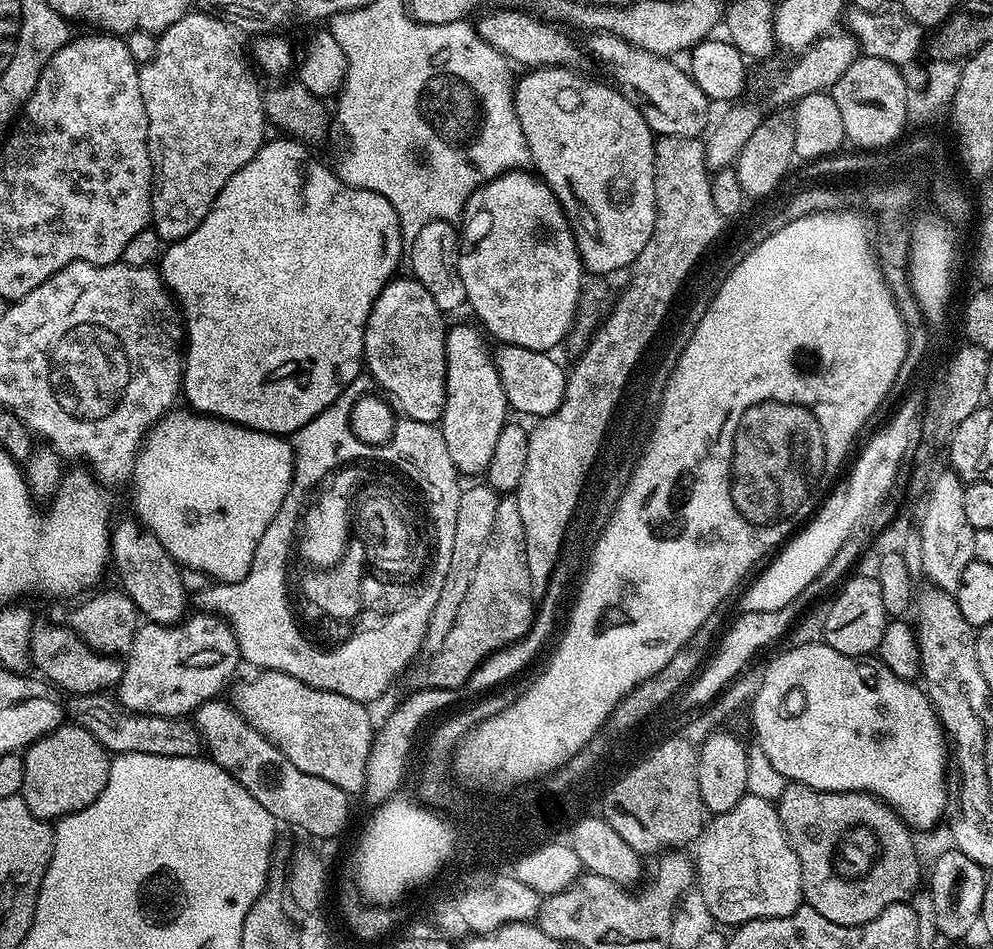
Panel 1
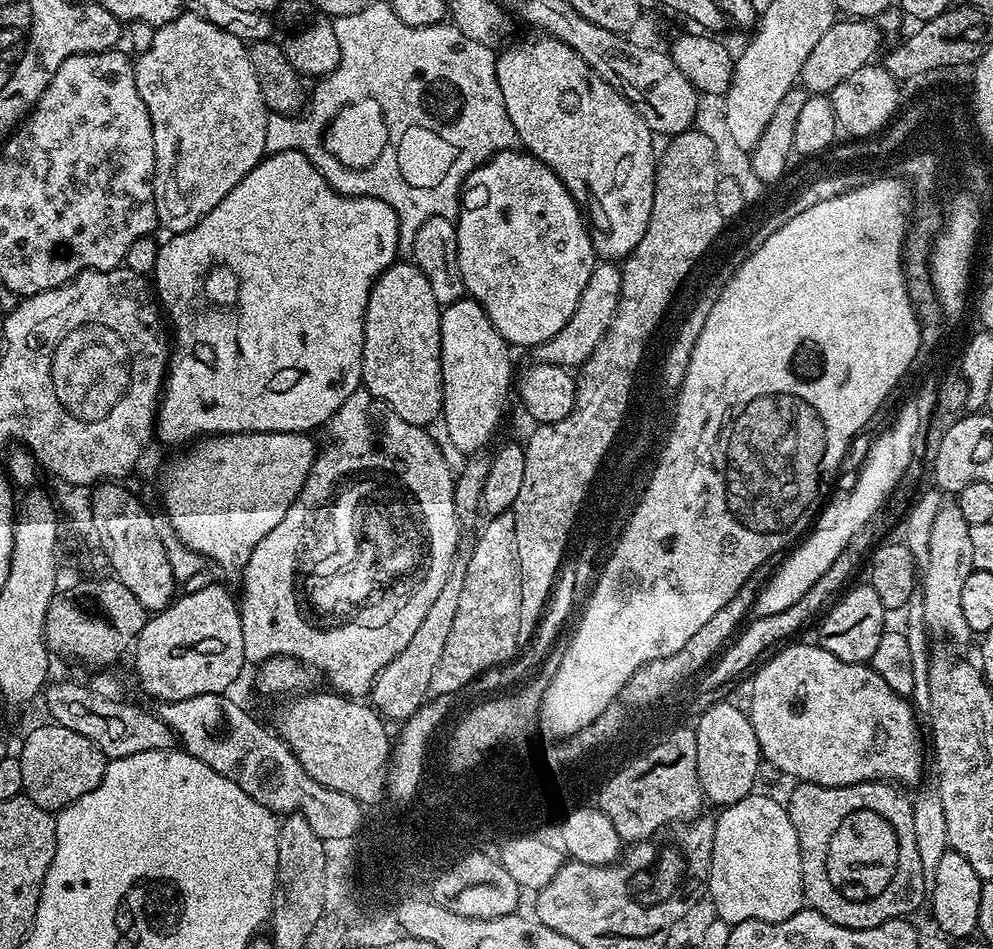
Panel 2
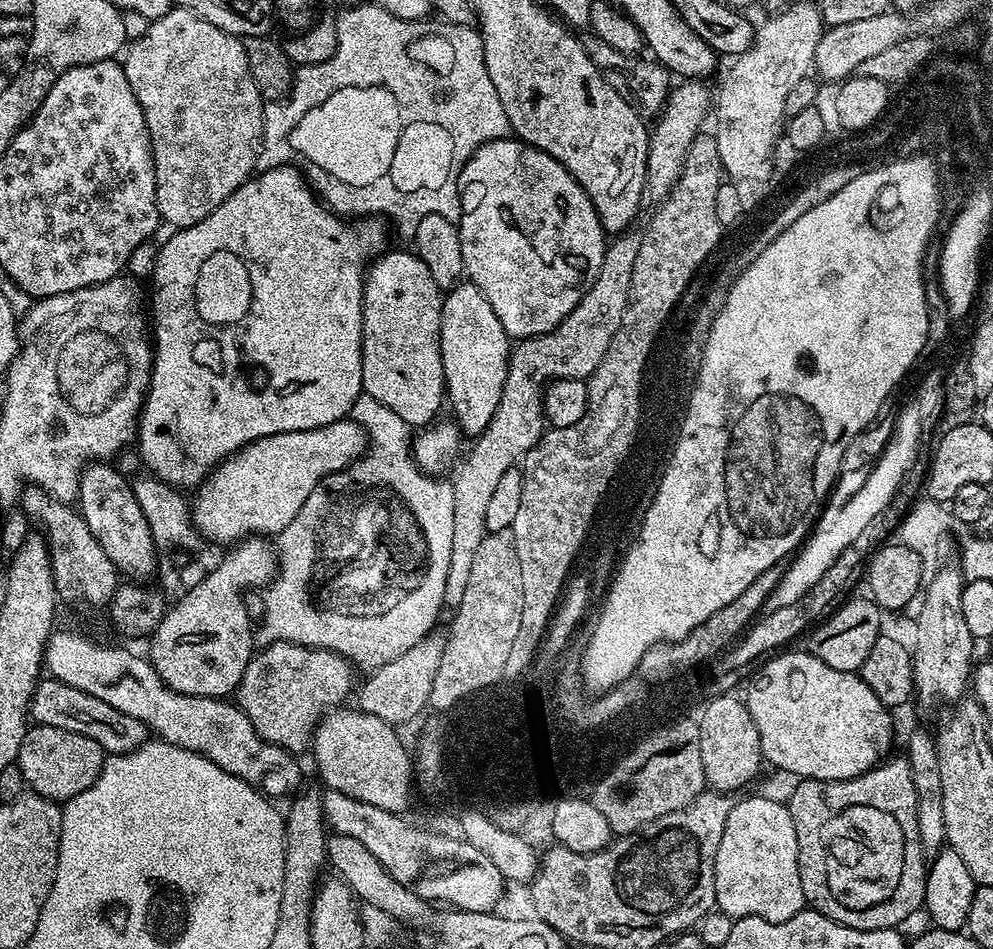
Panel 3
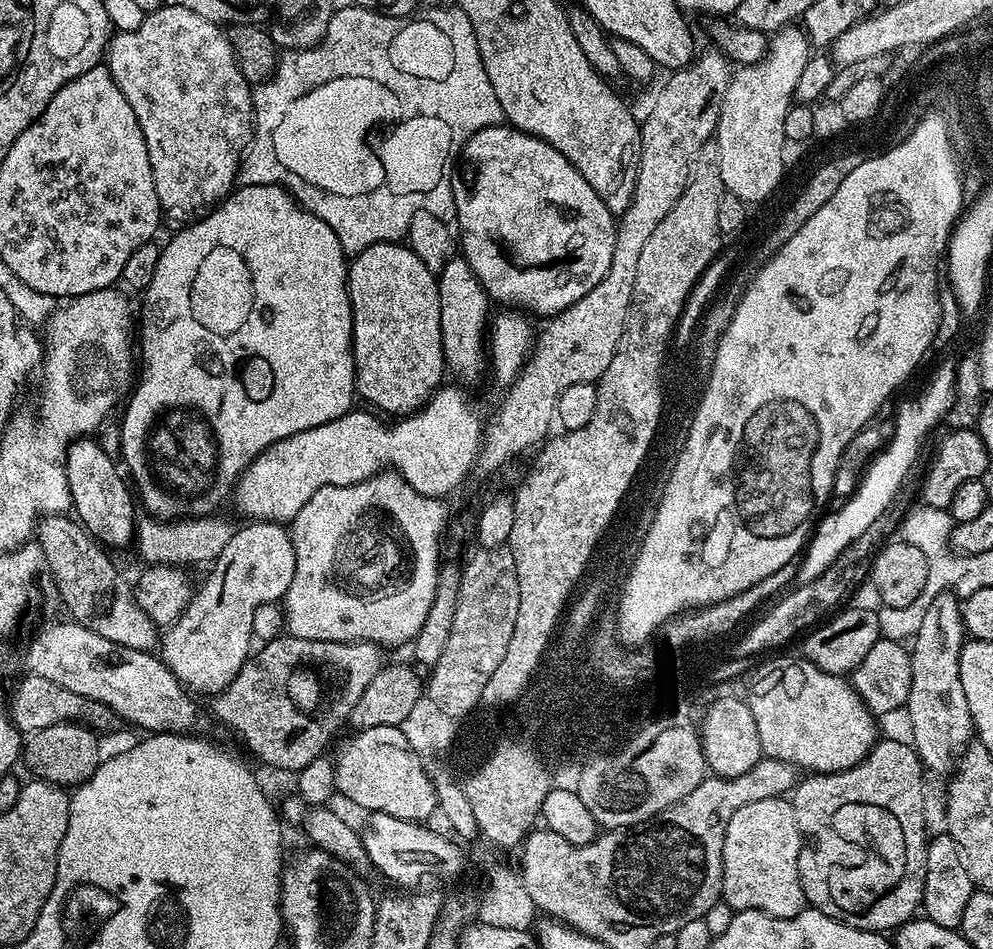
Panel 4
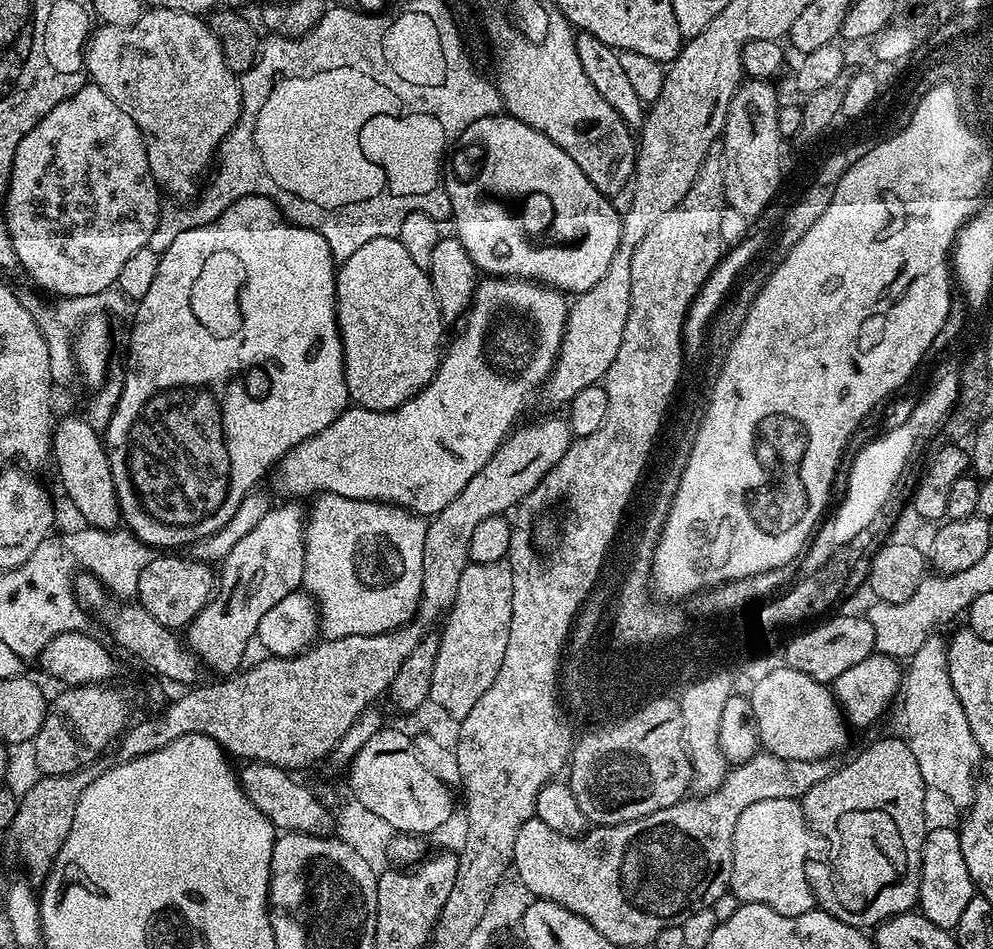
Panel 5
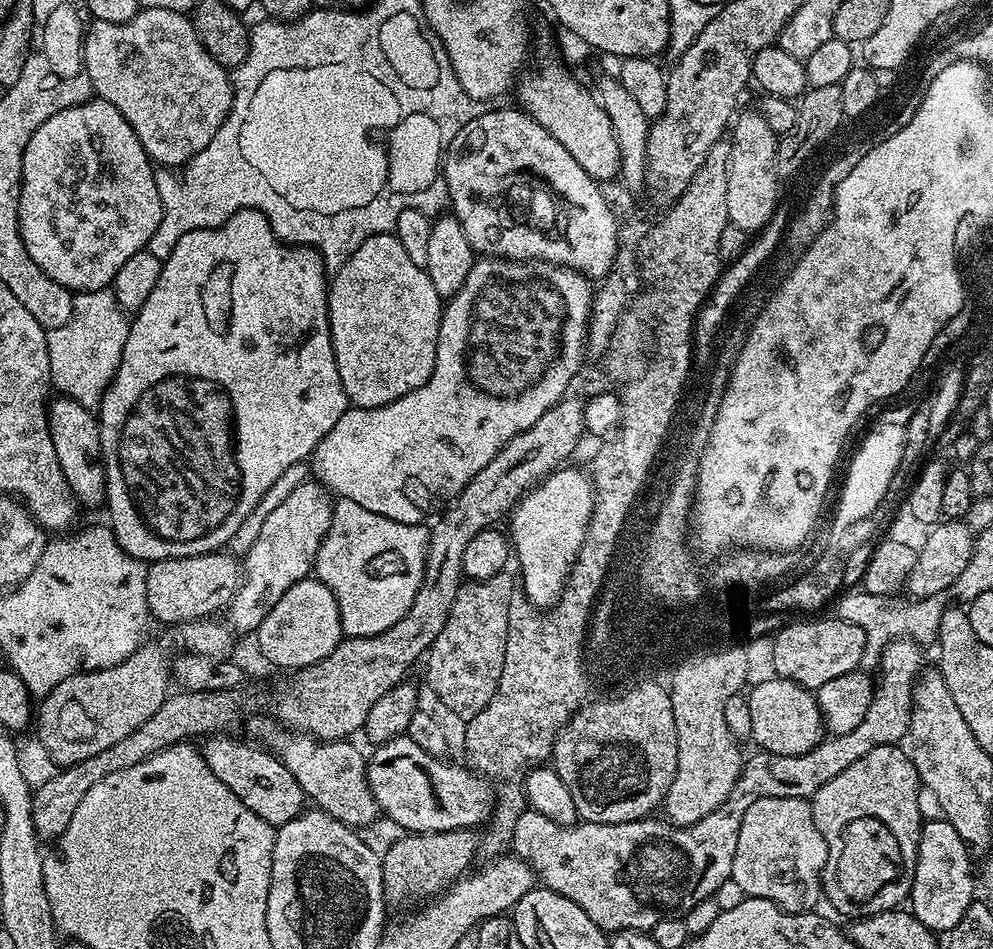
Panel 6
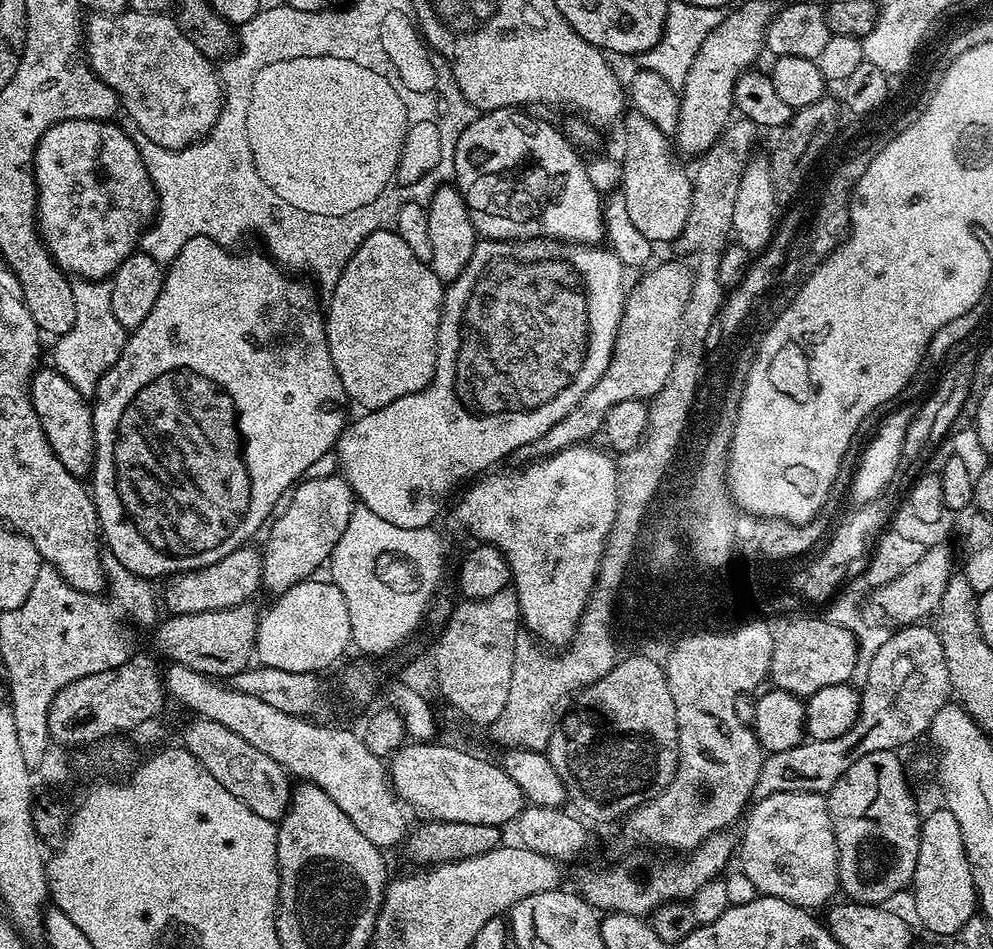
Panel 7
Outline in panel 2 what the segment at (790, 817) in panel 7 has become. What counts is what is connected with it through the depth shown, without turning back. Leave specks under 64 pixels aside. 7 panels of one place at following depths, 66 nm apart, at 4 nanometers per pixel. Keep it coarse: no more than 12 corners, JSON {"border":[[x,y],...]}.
{"border":[[787,807],[715,817],[706,896],[728,925],[805,907]]}

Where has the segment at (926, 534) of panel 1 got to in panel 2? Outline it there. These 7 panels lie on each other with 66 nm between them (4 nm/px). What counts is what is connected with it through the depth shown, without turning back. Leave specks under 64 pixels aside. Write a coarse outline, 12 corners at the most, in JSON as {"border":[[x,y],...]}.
{"border":[[938,510],[922,565],[924,620],[952,640],[973,639],[962,585],[974,570],[970,524]]}

